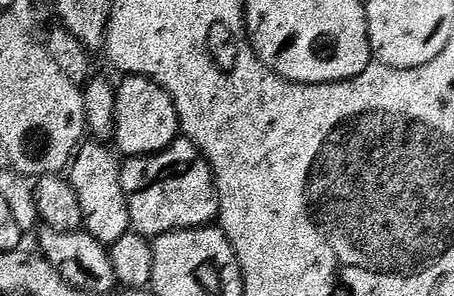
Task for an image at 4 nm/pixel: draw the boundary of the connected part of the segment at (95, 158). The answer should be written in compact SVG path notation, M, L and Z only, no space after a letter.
M84 144L77 149L70 163L70 181L82 208L83 229L105 248L111 248L122 236L130 233L132 221L120 183L120 166L112 159L113 151L108 151L102 144L91 145Z

